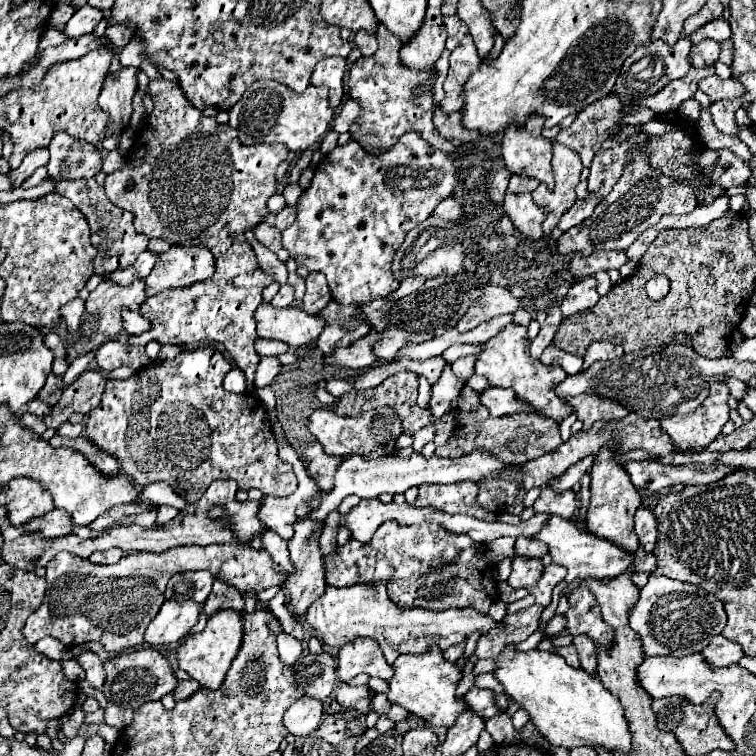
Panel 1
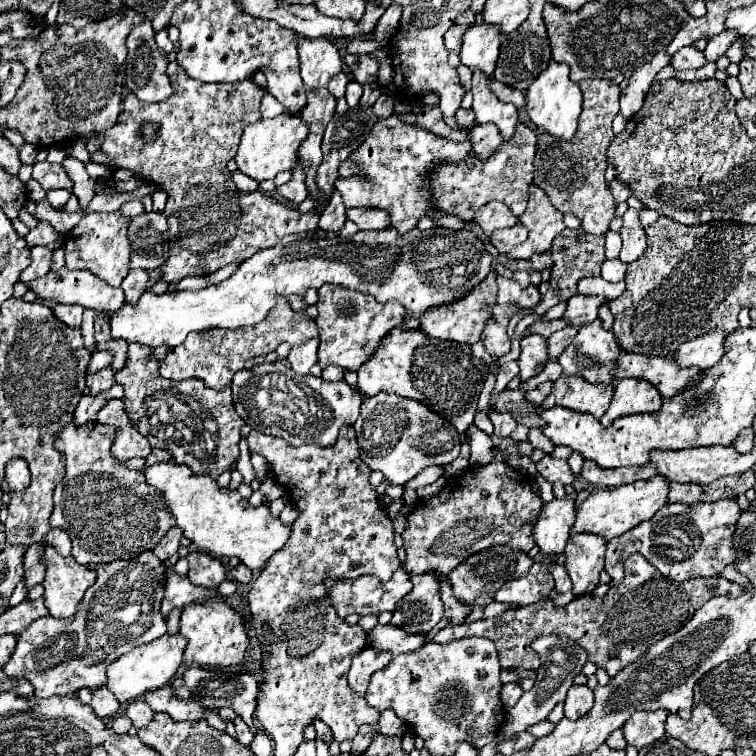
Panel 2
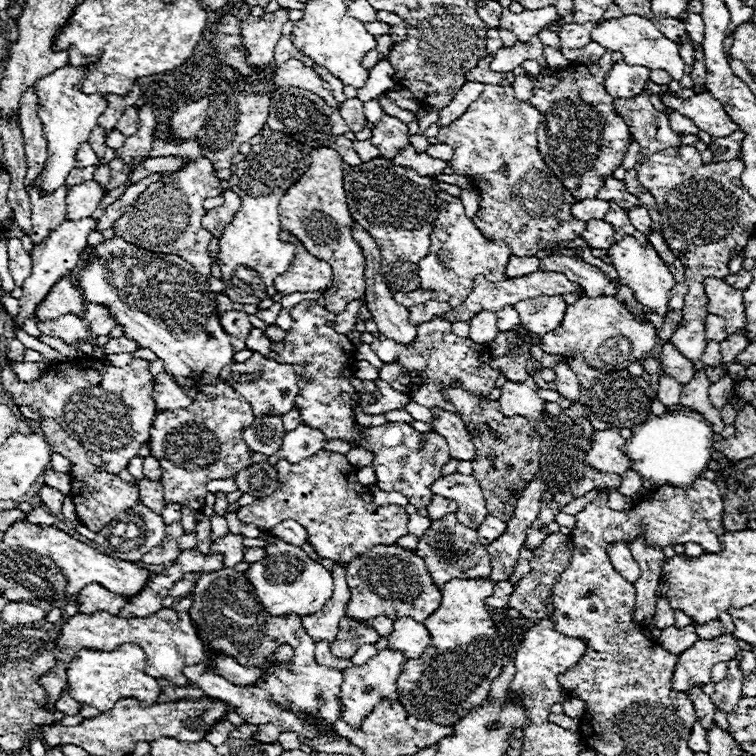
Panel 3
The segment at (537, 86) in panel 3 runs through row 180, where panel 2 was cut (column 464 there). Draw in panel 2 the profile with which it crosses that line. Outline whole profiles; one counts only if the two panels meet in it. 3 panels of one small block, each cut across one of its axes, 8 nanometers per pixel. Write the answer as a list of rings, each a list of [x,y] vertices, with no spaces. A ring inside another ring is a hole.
[[[492,546],[488,550],[482,550],[474,556],[470,556],[458,568],[454,568],[454,572],[450,572],[450,576],[448,576],[448,582],[454,590],[454,596],[458,596],[458,600],[462,600],[462,604],[486,606],[494,600],[494,592],[498,588],[502,588],[502,584],[506,584],[518,576],[526,576],[532,564],[534,564],[534,560],[522,550],[514,550],[510,546]]]

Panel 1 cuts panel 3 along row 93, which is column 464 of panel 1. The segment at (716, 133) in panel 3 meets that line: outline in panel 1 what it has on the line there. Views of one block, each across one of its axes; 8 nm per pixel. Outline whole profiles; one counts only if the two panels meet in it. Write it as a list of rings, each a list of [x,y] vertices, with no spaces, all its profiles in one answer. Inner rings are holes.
[[[430,648],[430,652],[422,654],[410,654],[410,656],[398,656],[394,662],[394,676],[388,680],[388,700],[394,704],[400,704],[402,708],[410,710],[412,714],[434,720],[434,726],[450,726],[458,718],[462,710],[468,710],[466,702],[456,702],[454,690],[456,682],[462,676],[462,668],[456,664],[446,664],[442,658],[442,652],[438,648]]]

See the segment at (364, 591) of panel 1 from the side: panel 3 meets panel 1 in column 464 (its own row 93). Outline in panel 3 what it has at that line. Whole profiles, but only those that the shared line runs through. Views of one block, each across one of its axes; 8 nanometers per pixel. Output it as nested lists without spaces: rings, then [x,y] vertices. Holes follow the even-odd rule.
[[[624,62],[614,64],[606,76],[606,92],[612,98],[634,98],[642,94],[648,76],[650,76],[648,68],[628,66]]]

